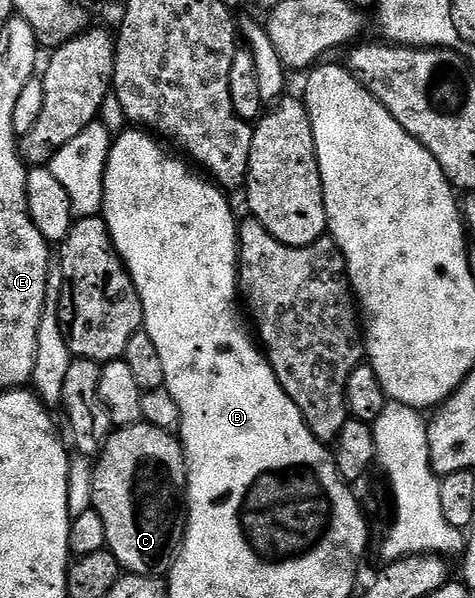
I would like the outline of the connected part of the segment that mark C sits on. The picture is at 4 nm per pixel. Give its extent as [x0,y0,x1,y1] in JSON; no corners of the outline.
[91,422,187,578]

